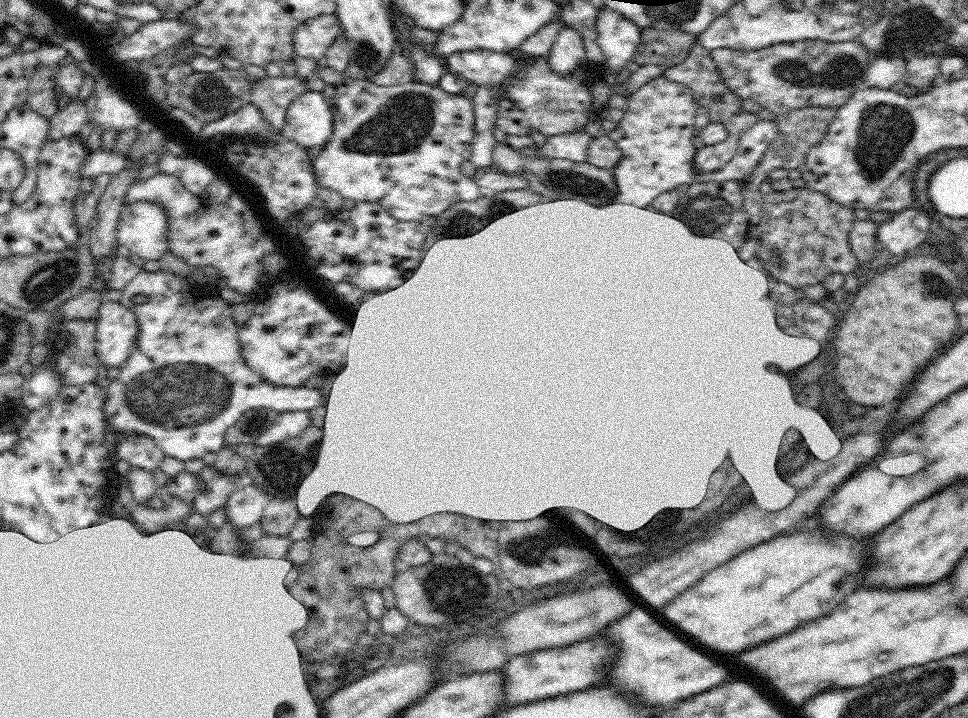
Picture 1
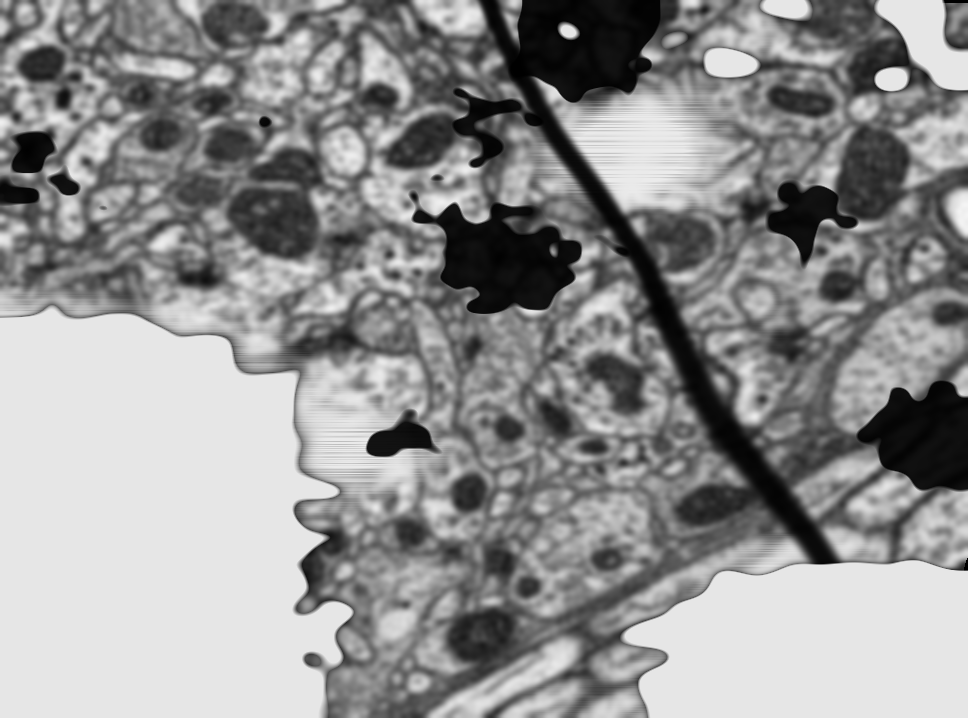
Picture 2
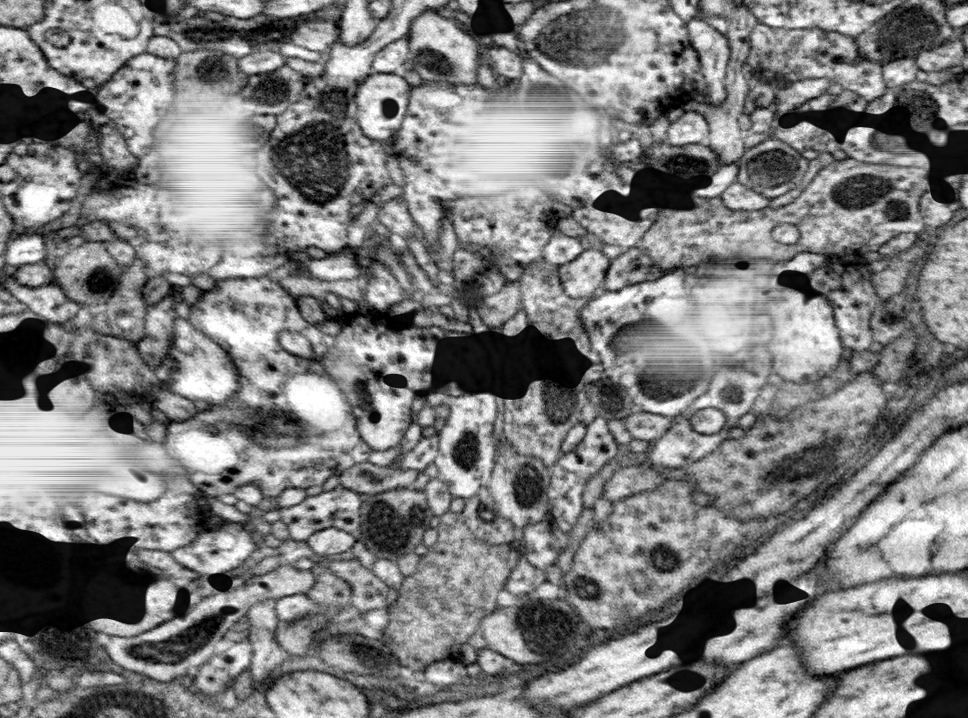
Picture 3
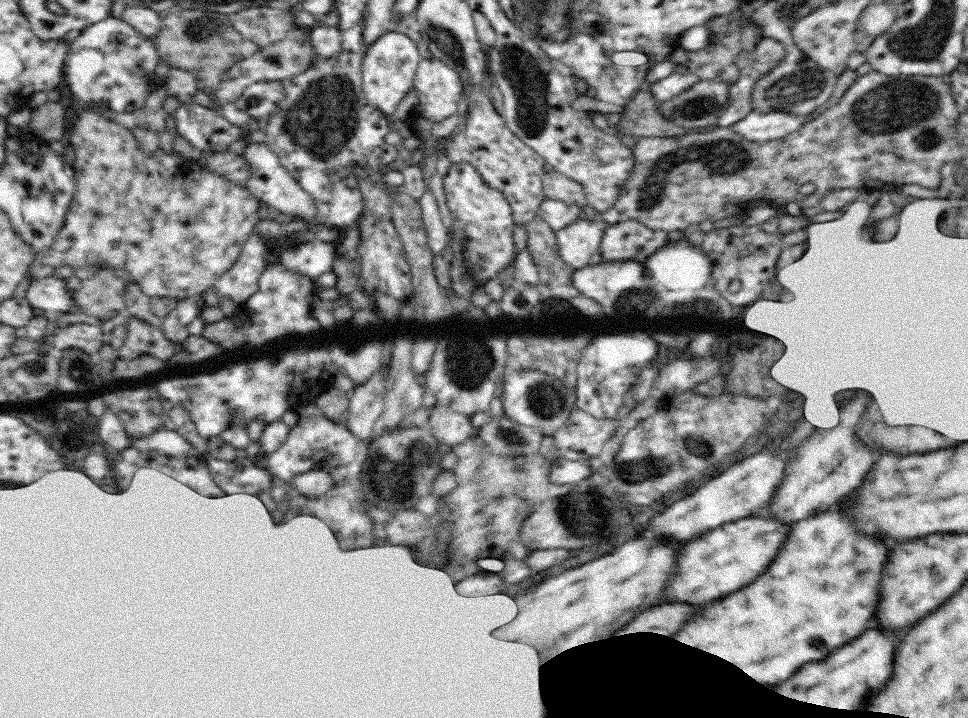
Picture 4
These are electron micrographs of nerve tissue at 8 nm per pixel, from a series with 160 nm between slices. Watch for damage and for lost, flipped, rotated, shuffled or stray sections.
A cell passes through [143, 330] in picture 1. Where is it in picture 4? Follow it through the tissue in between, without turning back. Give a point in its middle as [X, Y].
[287, 362]

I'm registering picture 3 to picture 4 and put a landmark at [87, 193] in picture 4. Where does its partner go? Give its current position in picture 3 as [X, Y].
[96, 185]

